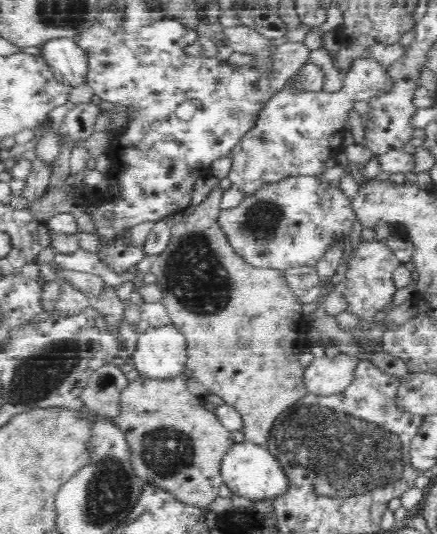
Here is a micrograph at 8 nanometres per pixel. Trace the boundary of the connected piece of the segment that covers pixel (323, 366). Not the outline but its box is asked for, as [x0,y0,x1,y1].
[302,354,360,396]

